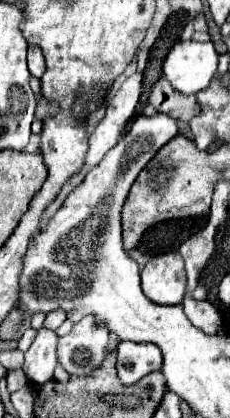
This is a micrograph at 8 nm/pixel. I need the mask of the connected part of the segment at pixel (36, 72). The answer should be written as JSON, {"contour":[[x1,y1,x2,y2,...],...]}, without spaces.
{"contour":[[34,45,28,47,28,69,38,79,44,75,46,67,44,67,44,55,42,55,40,47,34,47]]}

